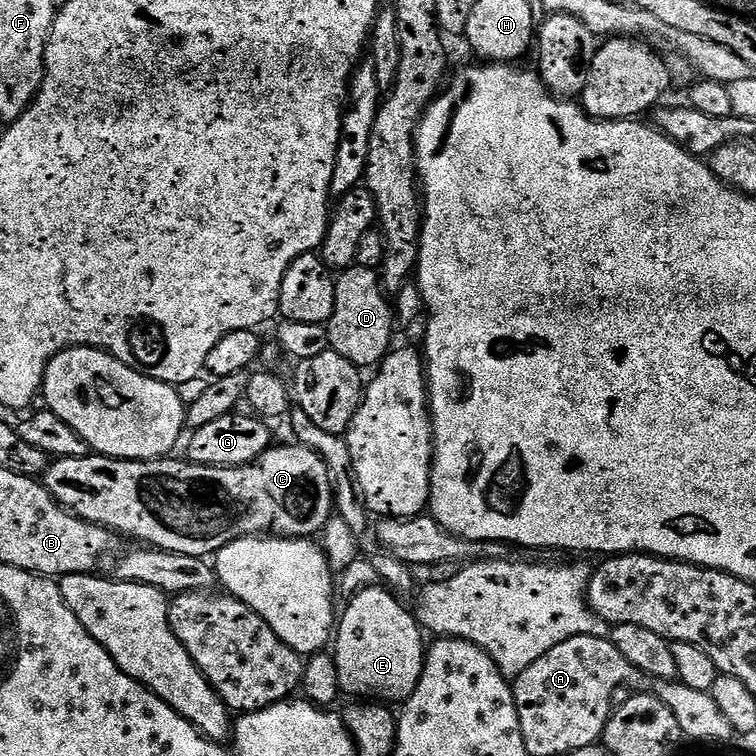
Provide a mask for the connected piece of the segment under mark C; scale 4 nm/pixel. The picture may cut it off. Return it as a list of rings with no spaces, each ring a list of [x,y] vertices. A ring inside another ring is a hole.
[[[289,442],[279,448],[267,448],[249,464],[219,468],[209,464],[194,464],[187,459],[115,460],[109,456],[89,454],[80,457],[53,459],[44,471],[42,483],[46,491],[67,512],[73,512],[91,524],[97,524],[133,536],[141,545],[161,552],[211,557],[235,540],[247,536],[271,534],[285,538],[312,538],[323,533],[326,522],[334,515],[332,479],[326,462],[314,450]]]

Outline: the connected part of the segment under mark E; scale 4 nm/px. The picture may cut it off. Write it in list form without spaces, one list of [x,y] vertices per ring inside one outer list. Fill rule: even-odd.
[[[375,586],[362,589],[347,601],[348,609],[343,609],[338,620],[338,627],[334,632],[334,655],[338,674],[340,675],[340,687],[345,693],[354,696],[352,698],[371,698],[376,702],[390,702],[397,700],[403,702],[418,686],[418,678],[424,669],[426,655],[426,638],[415,615],[408,612],[395,600],[387,587]]]

